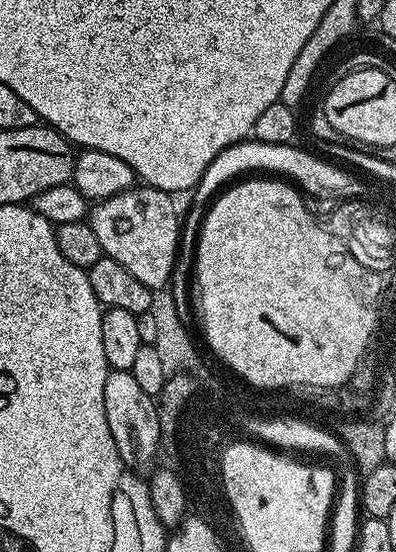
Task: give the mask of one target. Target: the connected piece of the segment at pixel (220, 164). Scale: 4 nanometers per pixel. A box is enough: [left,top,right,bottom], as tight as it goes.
[171,141,345,308]

